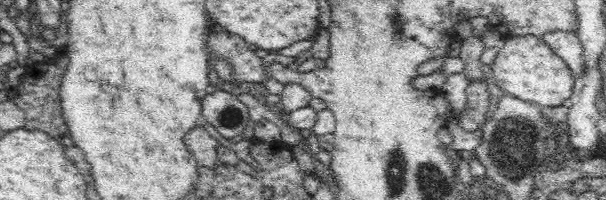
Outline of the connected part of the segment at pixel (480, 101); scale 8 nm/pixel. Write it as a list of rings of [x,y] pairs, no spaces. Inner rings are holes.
[[[467,75],[466,79],[465,92],[468,99],[457,122],[463,129],[477,129],[485,117],[485,111],[489,109],[490,93],[485,80],[470,79],[470,75]]]

